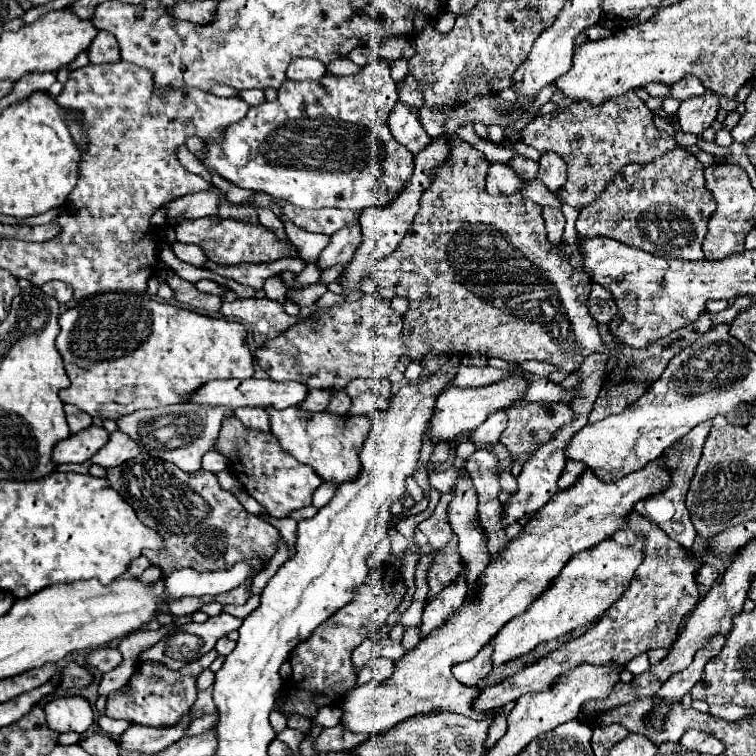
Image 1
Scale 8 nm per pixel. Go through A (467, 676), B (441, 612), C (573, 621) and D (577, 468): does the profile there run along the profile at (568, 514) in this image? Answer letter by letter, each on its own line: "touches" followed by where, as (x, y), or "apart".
A: touches (462, 662)
B: touches (444, 622)
C: touches (549, 585)
D: touches (573, 484)

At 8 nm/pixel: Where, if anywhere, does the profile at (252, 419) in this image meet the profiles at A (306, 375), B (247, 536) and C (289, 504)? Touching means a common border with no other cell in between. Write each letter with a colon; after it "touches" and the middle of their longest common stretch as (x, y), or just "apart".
A: apart
B: apart
C: touches (249, 428)

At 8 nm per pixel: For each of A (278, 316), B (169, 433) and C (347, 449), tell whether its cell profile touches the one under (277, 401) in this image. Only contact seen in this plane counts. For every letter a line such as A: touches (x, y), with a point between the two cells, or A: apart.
A: apart
B: touches (211, 405)
C: touches (282, 408)

